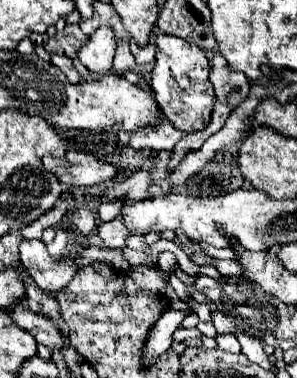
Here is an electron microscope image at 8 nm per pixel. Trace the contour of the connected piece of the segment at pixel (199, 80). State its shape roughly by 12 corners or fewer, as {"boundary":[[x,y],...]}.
{"boundary":[[157,36],[151,88],[183,132],[209,124],[207,56]]}

